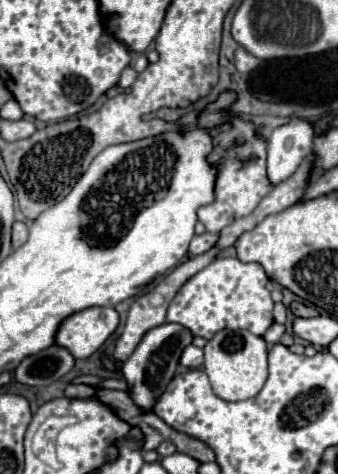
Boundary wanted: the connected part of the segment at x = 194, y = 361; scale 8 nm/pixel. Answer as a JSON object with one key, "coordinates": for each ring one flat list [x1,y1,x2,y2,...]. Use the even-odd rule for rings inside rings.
{"coordinates":[[186,346,184,352,182,352,182,358,180,358,180,364,186,366,186,368,202,368,202,362,204,362,204,354,200,348,196,346]]}

